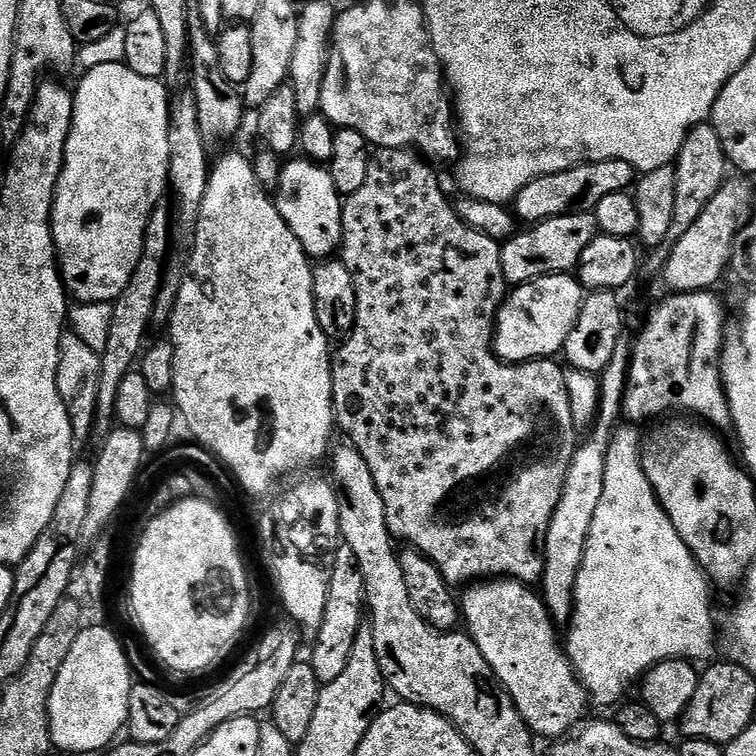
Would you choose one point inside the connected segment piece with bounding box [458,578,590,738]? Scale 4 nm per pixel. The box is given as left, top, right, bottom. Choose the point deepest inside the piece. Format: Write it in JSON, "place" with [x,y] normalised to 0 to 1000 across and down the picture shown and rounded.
{"place":[676,827]}

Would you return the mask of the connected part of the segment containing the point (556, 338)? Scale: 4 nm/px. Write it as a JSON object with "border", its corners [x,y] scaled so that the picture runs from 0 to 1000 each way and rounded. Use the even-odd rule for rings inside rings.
{"border":[[[761,364],[710,365],[714,365],[710,370],[700,368],[676,382],[672,398],[661,407],[661,419],[655,419],[653,423],[653,464],[663,476],[673,481],[739,467],[767,413],[770,377]]]}

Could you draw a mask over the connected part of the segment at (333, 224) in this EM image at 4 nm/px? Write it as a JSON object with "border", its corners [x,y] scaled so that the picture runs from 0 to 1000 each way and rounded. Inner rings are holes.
{"border":[[[406,209],[392,210],[382,210],[372,221],[370,247],[362,254],[365,276],[370,279],[378,299],[384,299],[394,320],[399,320],[407,340],[438,340],[451,327],[455,316],[450,292],[452,274],[450,253],[442,246],[438,226],[427,216],[414,214]]]}

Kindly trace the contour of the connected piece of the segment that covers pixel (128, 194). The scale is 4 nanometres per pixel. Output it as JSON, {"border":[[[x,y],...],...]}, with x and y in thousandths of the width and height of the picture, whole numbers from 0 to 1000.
{"border":[[[136,85],[115,91],[110,97],[106,112],[98,116],[98,151],[95,152],[95,171],[87,188],[85,200],[85,224],[74,242],[74,257],[69,261],[69,319],[74,321],[74,336],[79,351],[79,362],[86,382],[102,398],[152,398],[161,389],[161,384],[172,373],[180,348],[190,331],[190,306],[196,298],[196,283],[218,263],[224,253],[222,221],[225,220],[225,183],[222,181],[222,160],[225,157],[225,126],[217,118],[216,104],[188,103],[188,98],[177,98],[168,85]]]}

